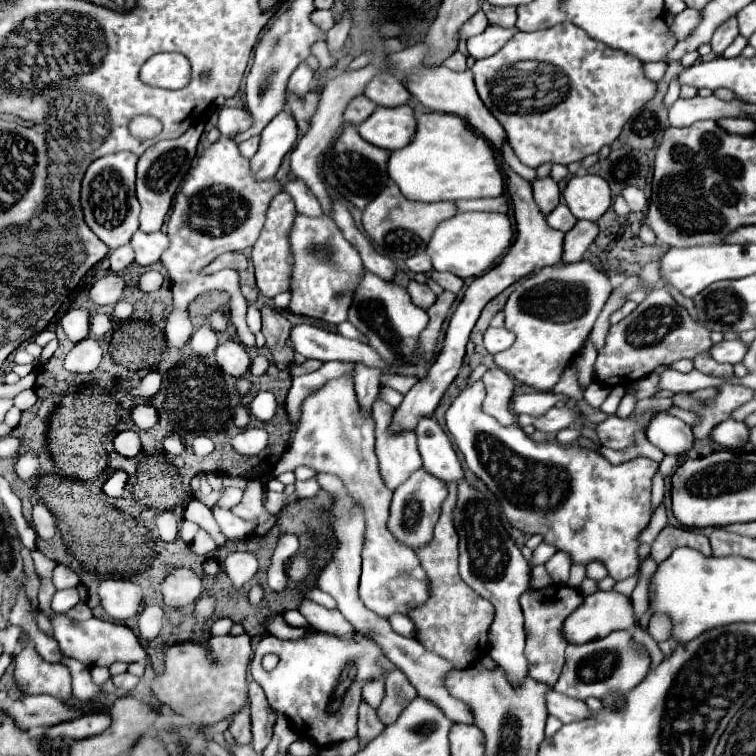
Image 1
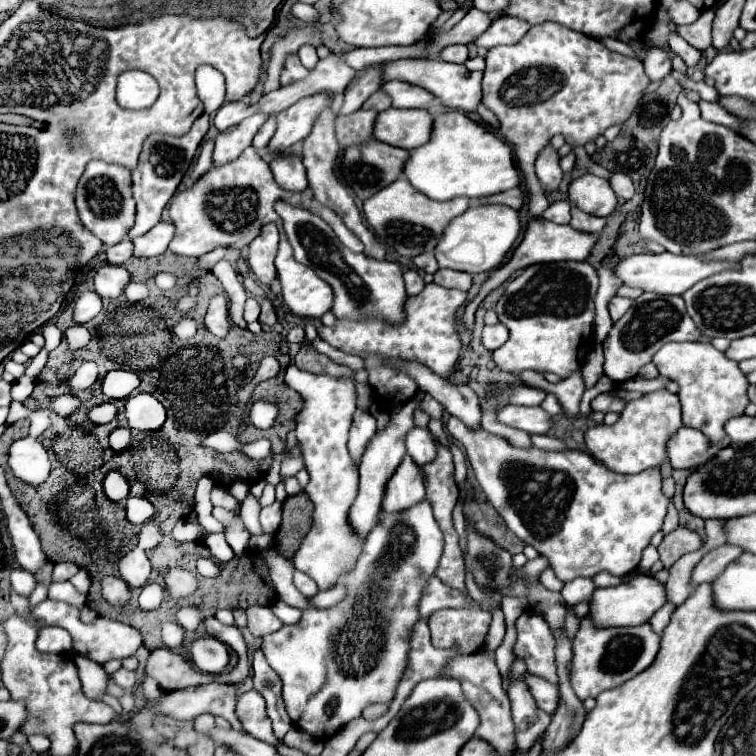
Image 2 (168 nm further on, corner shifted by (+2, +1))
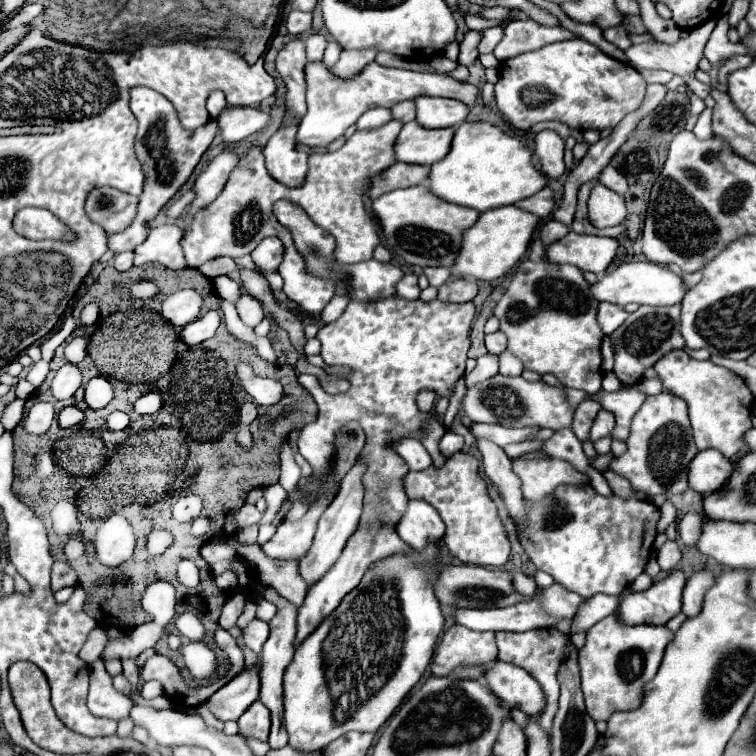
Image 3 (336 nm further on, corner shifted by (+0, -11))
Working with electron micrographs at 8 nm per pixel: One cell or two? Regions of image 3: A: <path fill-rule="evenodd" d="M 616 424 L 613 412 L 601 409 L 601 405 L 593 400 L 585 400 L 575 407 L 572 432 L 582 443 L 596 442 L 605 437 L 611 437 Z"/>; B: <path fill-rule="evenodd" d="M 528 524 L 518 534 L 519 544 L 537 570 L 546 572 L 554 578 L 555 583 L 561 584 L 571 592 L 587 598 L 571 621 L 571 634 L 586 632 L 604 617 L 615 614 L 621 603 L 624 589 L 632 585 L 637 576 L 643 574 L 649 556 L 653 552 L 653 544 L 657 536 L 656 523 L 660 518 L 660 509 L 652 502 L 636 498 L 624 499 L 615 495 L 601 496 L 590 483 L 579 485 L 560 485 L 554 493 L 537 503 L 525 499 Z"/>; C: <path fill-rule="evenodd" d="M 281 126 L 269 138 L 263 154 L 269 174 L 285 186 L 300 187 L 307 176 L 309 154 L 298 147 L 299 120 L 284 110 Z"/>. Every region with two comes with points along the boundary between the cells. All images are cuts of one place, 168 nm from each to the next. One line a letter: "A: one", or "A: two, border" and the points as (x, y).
A: two, border (601, 409), (595, 415), (592, 422), (589, 440)
B: two, border (620, 596), (595, 593), (587, 599)
C: one

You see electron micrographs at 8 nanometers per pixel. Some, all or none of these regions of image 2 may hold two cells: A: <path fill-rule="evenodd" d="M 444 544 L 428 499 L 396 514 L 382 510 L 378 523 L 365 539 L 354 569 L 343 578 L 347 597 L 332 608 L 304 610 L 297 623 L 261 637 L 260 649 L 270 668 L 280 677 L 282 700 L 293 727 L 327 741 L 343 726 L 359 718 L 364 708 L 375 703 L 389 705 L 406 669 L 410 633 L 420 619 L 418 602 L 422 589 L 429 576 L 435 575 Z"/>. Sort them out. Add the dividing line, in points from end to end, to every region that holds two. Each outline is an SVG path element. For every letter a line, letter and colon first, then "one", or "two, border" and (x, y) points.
A: one

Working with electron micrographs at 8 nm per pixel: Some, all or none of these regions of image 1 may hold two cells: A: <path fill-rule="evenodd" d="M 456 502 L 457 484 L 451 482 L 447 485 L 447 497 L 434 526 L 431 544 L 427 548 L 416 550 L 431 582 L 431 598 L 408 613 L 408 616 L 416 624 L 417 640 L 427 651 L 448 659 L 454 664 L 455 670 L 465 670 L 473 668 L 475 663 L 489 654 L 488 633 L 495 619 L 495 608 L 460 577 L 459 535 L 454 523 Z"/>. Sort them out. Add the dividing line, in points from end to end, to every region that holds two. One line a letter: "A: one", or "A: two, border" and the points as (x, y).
A: one

